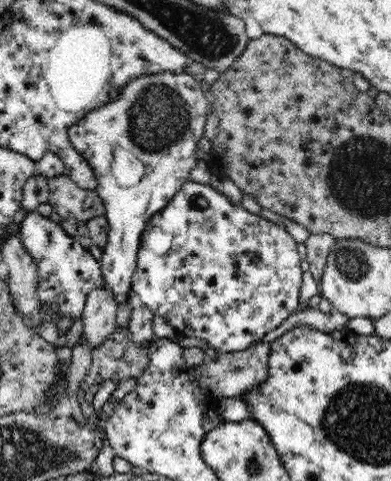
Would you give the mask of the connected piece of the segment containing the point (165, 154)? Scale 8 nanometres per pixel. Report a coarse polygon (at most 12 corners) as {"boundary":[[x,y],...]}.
{"boundary":[[151,72],[68,127],[95,173],[118,305],[151,216],[190,180],[209,102]]}

